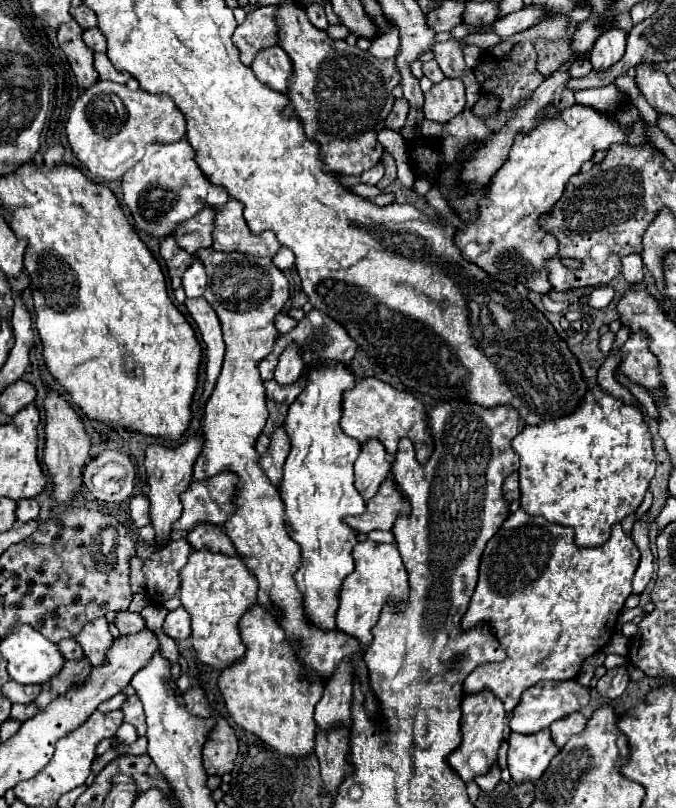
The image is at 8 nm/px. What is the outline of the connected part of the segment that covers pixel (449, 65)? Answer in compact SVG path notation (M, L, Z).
M448 40L448 42L436 42L436 46L432 48L432 54L436 58L436 62L440 64L442 72L448 78L456 78L460 76L466 84L466 98L468 98L468 106L474 106L480 98L480 84L474 76L474 72L464 64L462 58L462 44L456 40Z

